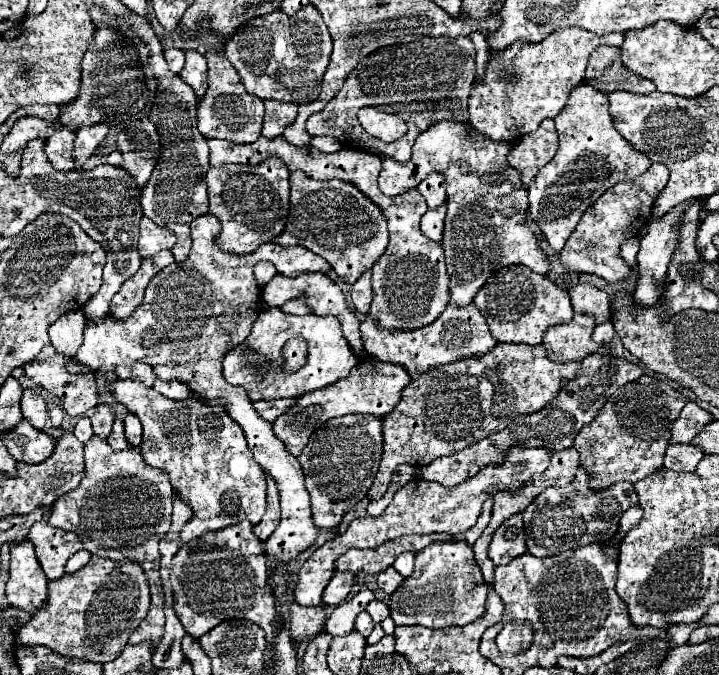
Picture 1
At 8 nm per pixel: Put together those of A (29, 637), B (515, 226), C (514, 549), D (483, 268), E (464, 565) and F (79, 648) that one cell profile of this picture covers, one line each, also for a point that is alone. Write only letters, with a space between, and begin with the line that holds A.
A F
B D
C
E

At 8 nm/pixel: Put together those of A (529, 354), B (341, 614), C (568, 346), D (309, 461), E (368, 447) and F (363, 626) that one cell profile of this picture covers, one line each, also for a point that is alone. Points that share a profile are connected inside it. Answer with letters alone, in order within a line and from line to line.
A
B
C
D E
F

